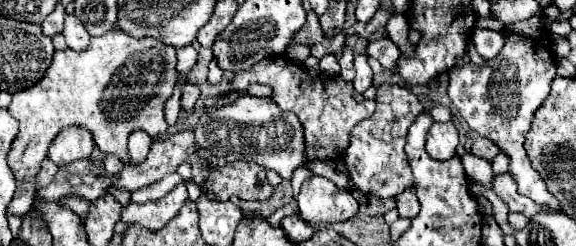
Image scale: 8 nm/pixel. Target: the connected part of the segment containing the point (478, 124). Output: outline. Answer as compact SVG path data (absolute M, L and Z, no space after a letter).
M534 16L504 28L504 46L500 54L484 64L464 64L450 70L448 96L466 120L470 130L484 138L490 138L500 152L510 158L508 172L518 184L518 194L532 198L536 204L548 204L550 210L558 210L556 198L548 194L544 180L530 166L524 150L524 136L532 124L536 108L548 98L550 84L556 76L556 58L550 32L542 26L542 16Z

